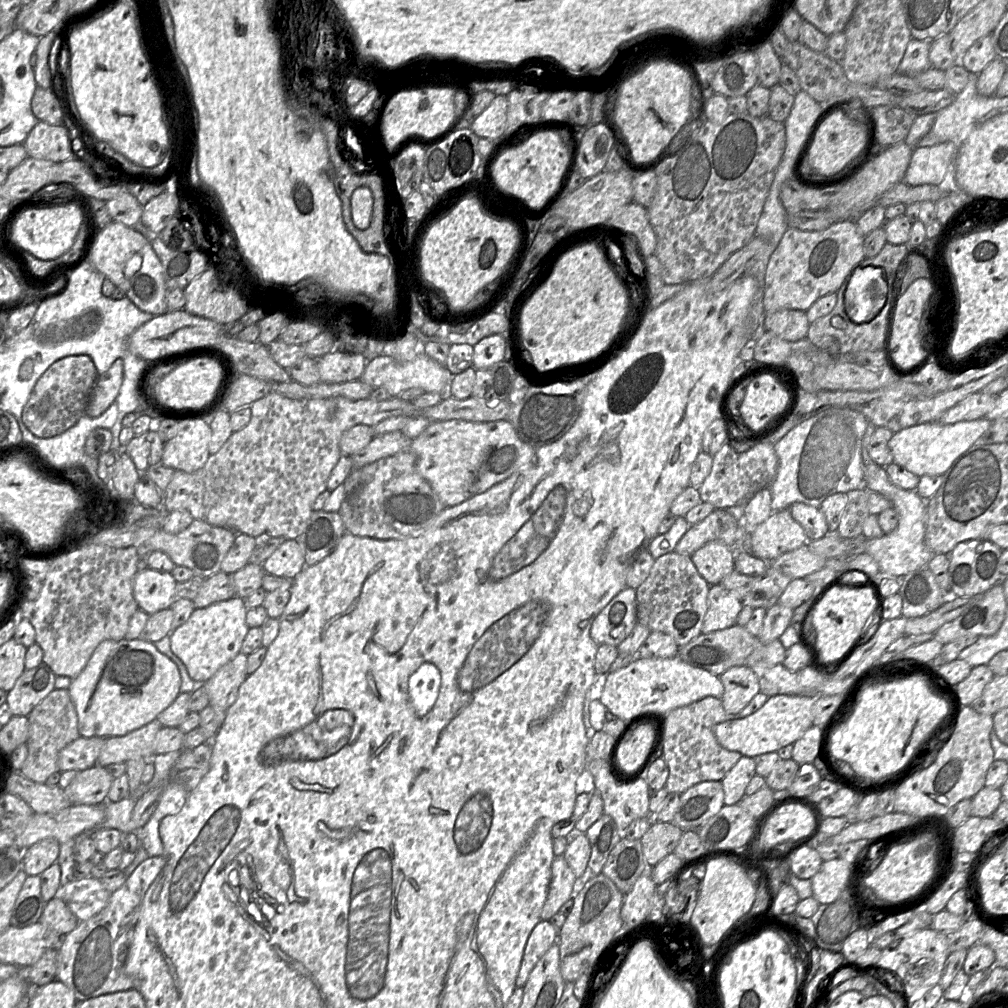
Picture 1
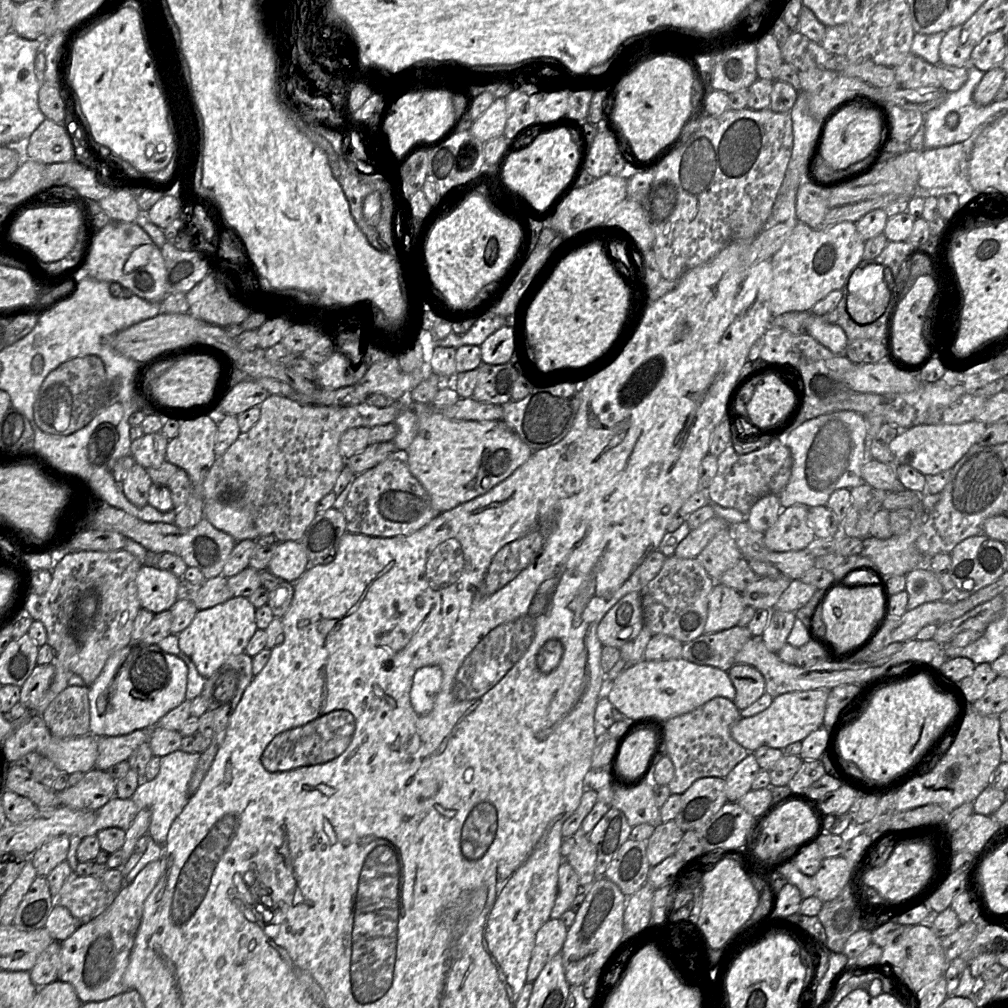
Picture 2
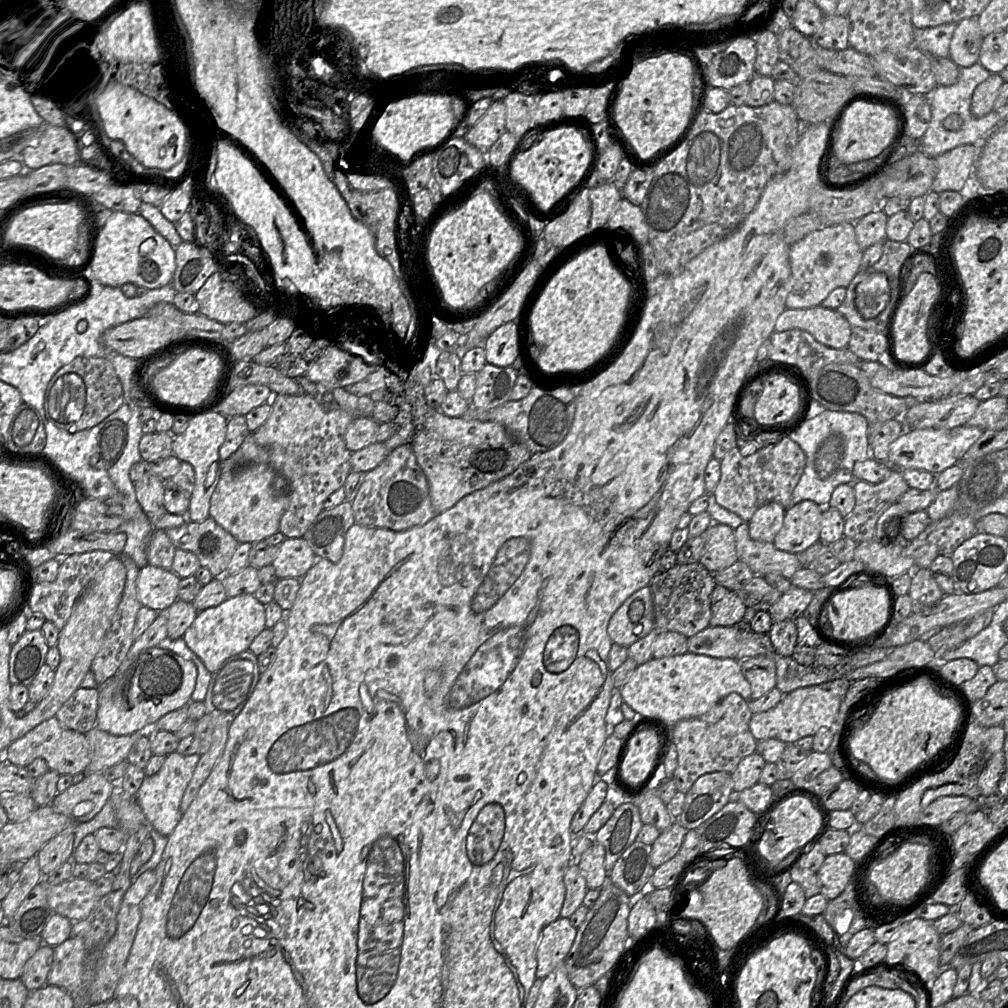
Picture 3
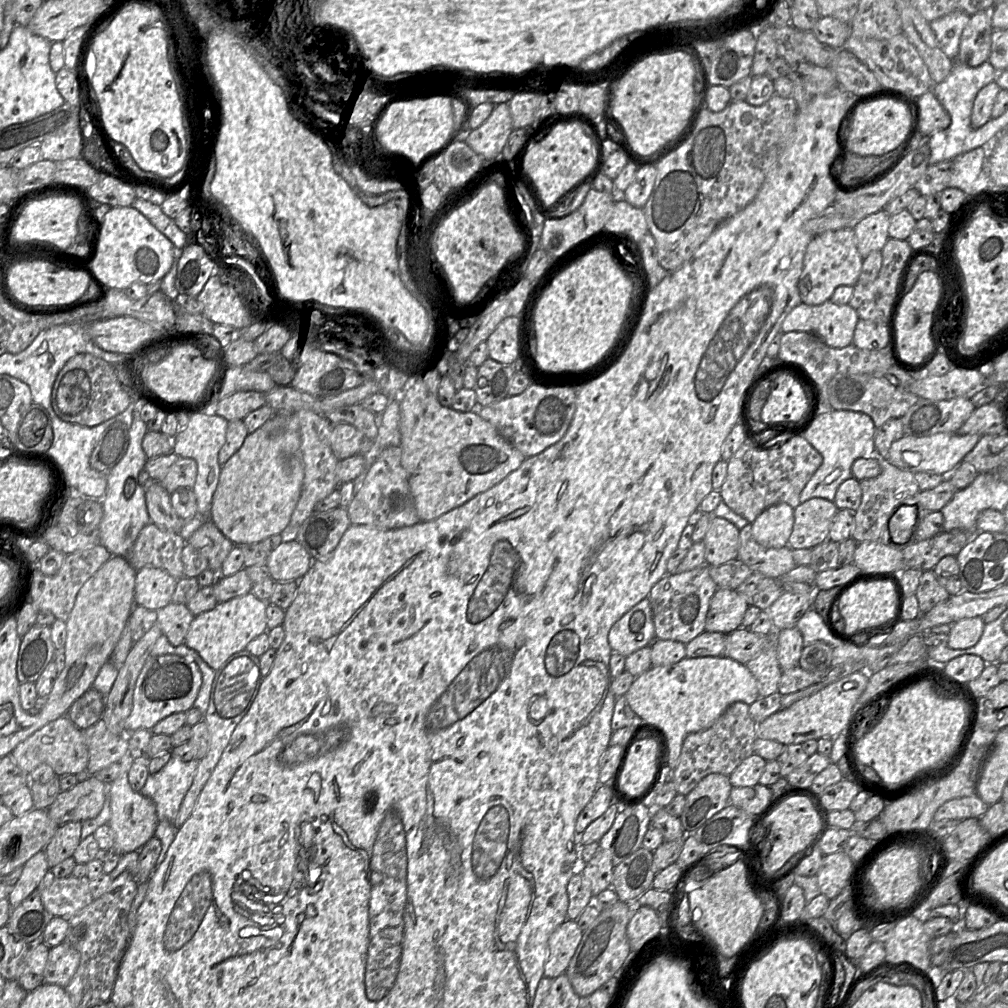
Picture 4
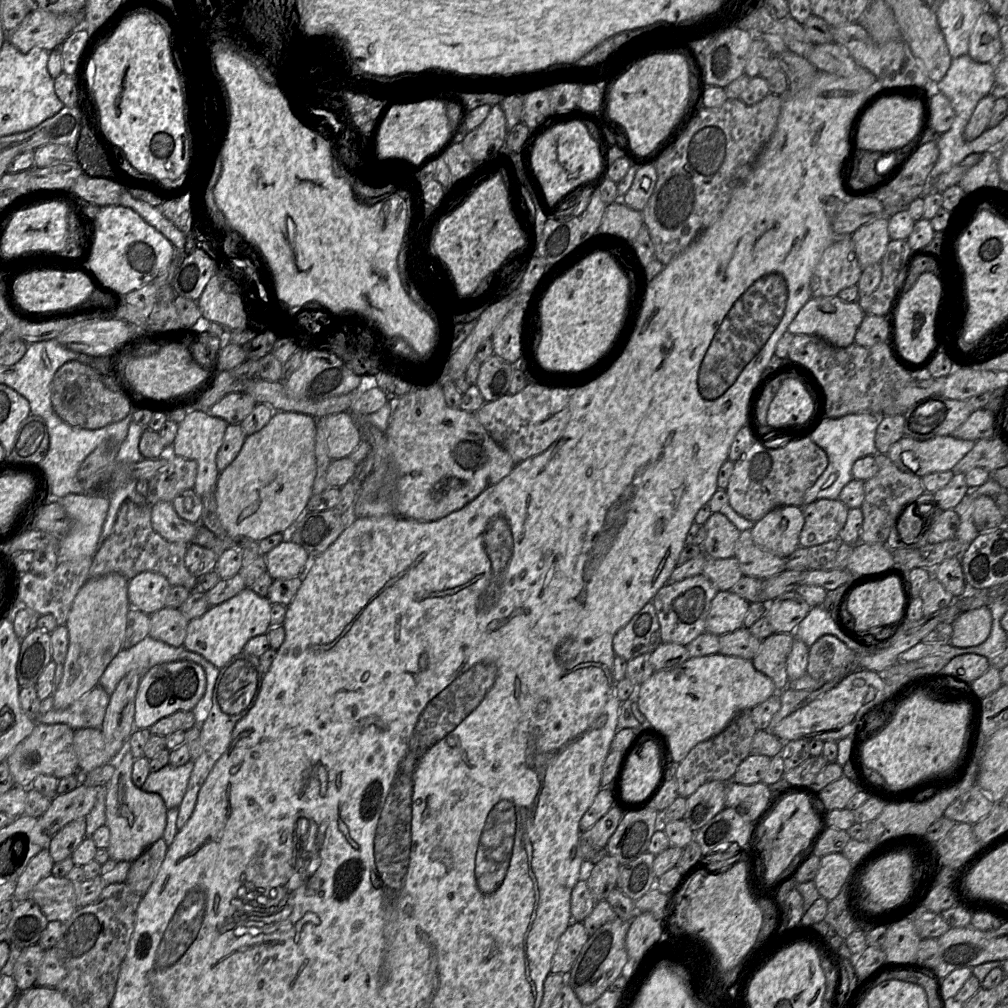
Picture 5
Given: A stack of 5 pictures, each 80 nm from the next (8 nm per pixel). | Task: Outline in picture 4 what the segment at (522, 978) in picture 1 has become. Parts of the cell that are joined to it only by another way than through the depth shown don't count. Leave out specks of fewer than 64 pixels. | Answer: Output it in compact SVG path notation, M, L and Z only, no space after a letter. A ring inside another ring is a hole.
M565 920L549 937L549 957L544 967L544 976L556 978L568 968L581 939L583 931L575 920Z

